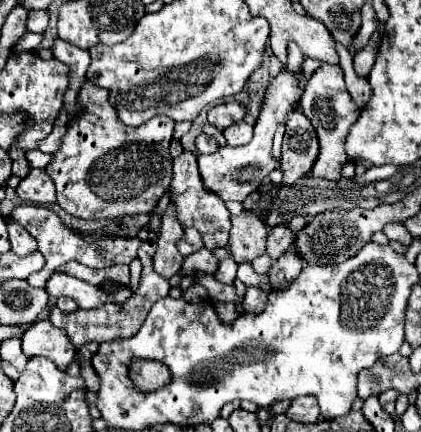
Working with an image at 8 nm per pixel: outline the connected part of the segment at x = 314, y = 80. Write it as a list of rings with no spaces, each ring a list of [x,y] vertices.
[[[321,64],[309,78],[299,106],[301,106],[303,114],[313,122],[317,136],[319,136],[319,158],[311,172],[315,176],[337,180],[341,176],[341,166],[347,162],[345,138],[347,138],[351,126],[357,122],[359,112],[361,112],[361,108],[351,100],[347,88],[345,88],[345,76],[343,76],[341,66]]]

